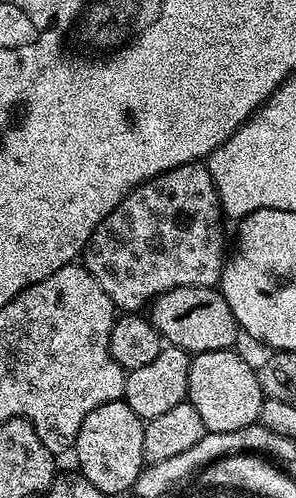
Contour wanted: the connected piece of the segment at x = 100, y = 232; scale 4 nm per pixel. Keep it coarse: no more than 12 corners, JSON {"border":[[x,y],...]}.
{"border":[[205,163],[136,185],[80,260],[115,309],[212,288],[224,267]]}

